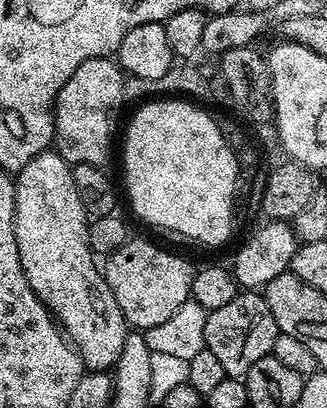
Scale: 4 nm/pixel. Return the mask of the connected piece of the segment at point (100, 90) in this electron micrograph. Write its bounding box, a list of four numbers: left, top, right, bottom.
[53,56,127,168]

